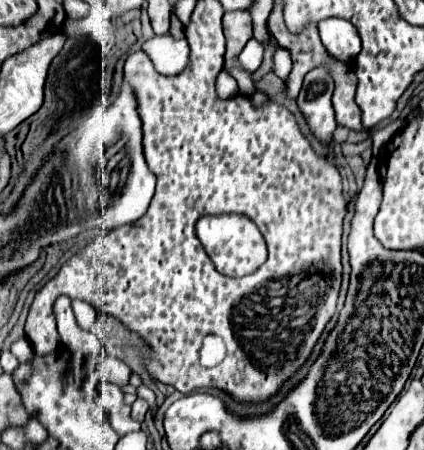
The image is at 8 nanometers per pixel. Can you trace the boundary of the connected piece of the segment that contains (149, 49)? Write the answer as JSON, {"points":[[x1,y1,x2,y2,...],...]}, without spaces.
{"points":[[170,33,154,35,142,45,142,51,162,75,178,75,188,65,188,43,184,39,174,39]]}

